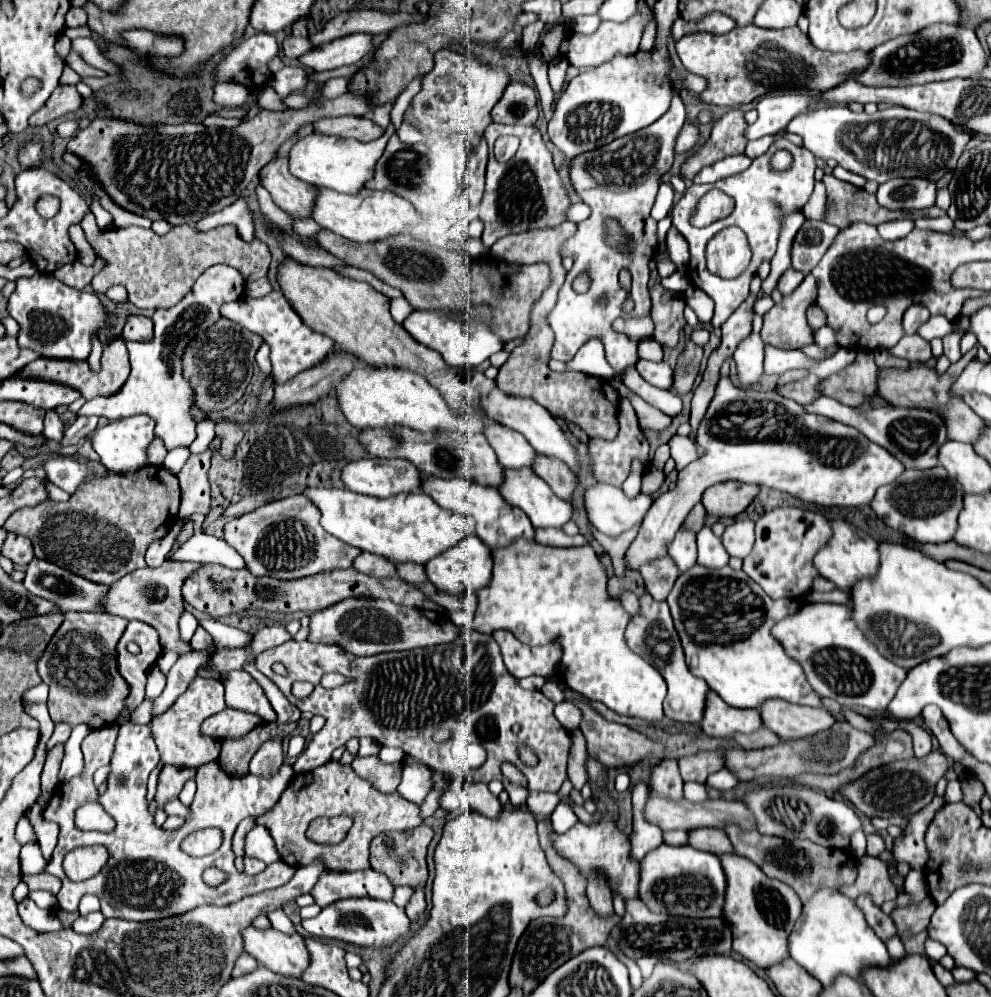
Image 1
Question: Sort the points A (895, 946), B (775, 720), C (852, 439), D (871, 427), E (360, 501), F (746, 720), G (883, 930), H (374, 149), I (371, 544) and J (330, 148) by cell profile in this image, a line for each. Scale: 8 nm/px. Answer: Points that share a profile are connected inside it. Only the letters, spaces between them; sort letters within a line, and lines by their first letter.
A
B
C
D
E I
F
G
H J

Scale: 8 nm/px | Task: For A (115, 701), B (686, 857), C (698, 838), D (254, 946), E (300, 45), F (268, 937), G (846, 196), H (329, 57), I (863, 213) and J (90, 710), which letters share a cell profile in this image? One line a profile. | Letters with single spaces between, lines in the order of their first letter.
A J
B
C
D F
E
G I
H

